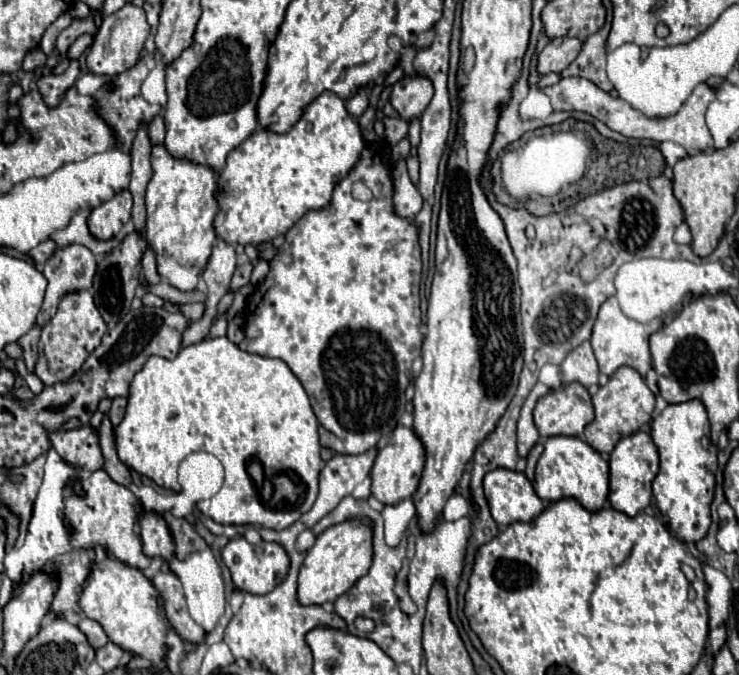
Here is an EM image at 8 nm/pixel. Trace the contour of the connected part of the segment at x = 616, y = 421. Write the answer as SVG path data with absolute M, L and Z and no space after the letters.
M619 367L615 375L609 377L609 383L599 387L599 391L593 395L593 409L595 419L585 427L585 441L599 453L613 451L615 443L641 429L641 425L649 423L655 411L655 395L645 385L645 379L631 367Z

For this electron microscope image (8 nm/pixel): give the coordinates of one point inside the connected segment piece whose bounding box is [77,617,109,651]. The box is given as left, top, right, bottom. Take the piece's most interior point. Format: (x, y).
(91, 629)

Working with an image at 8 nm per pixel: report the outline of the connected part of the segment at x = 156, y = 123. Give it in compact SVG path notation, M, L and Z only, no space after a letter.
M157 115L151 125L149 125L149 137L151 137L151 143L161 143L165 139L165 121L161 115Z

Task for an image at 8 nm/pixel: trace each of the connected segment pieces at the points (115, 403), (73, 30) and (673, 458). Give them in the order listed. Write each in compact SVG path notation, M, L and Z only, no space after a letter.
M116 397L112 399L111 409L108 416L113 427L115 427L115 425L118 425L121 422L121 419L123 419L126 405L127 405L126 398Z
M87 17L85 21L75 19L67 29L63 29L63 31L59 33L59 37L57 37L55 51L57 51L57 53L61 53L61 55L65 55L65 53L67 53L67 49L73 45L73 41L75 41L81 33L91 33L91 35L95 33L95 25L93 25L91 17Z
M691 399L685 403L669 403L659 417L651 421L651 437L653 443L659 449L659 473L653 479L653 497L657 501L657 507L661 509L663 515L669 517L671 531L679 535L681 541L695 543L707 535L711 517L709 517L709 505L713 501L713 491L715 491L715 473L717 473L717 447L703 449L701 447L701 437L709 435L709 421L707 421L707 411L705 405L699 399Z

